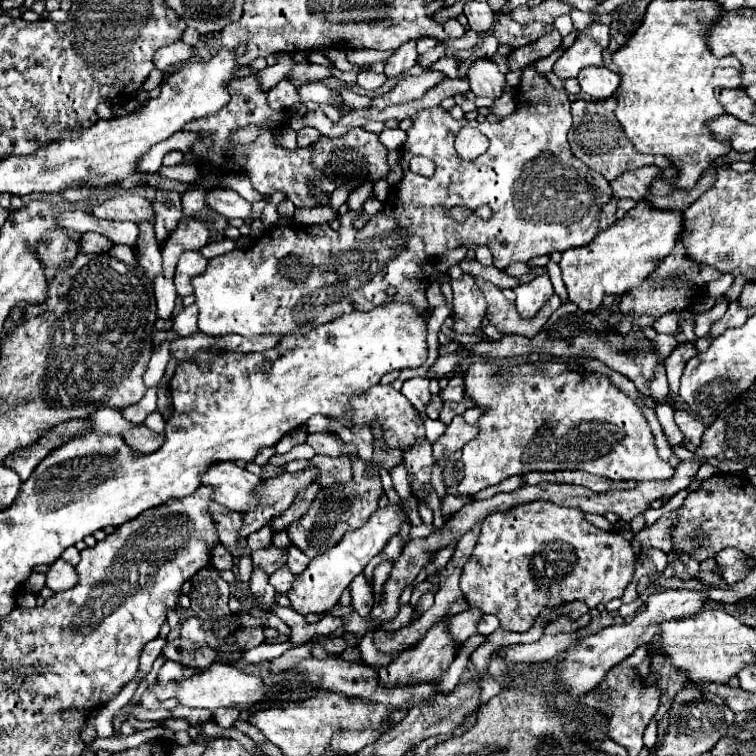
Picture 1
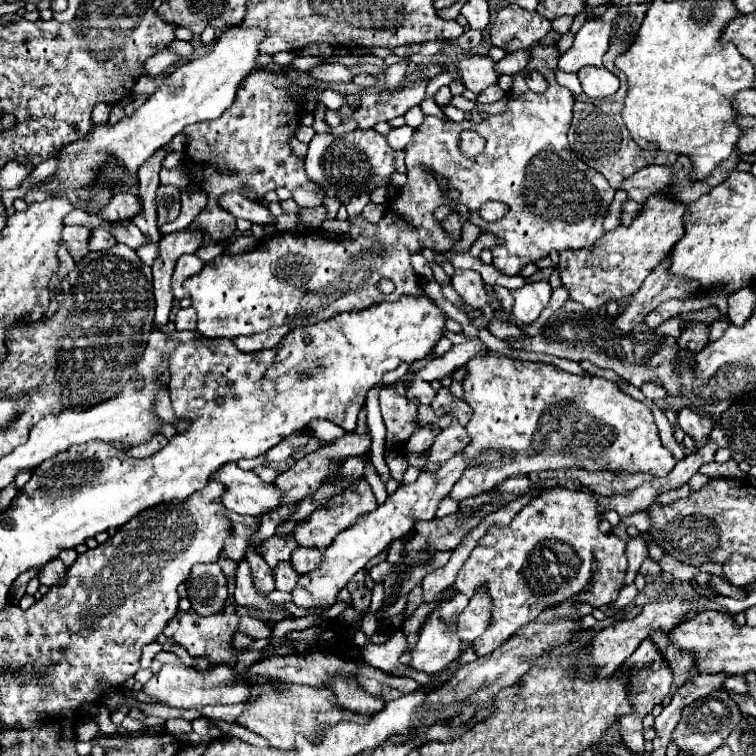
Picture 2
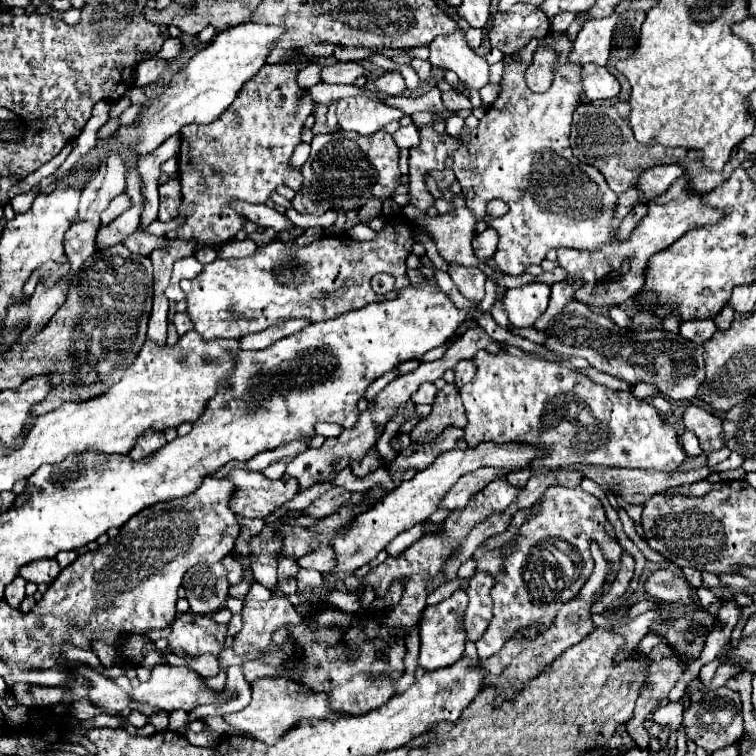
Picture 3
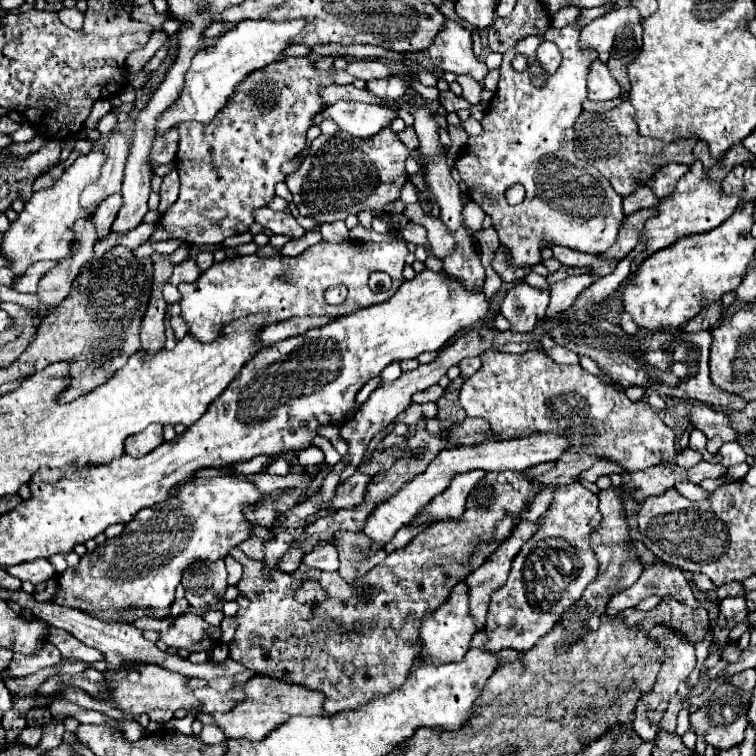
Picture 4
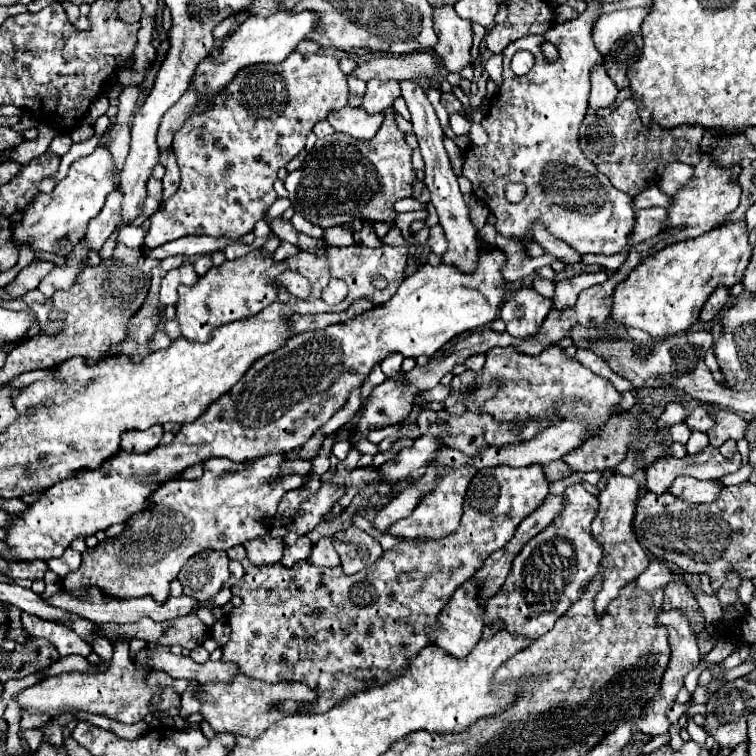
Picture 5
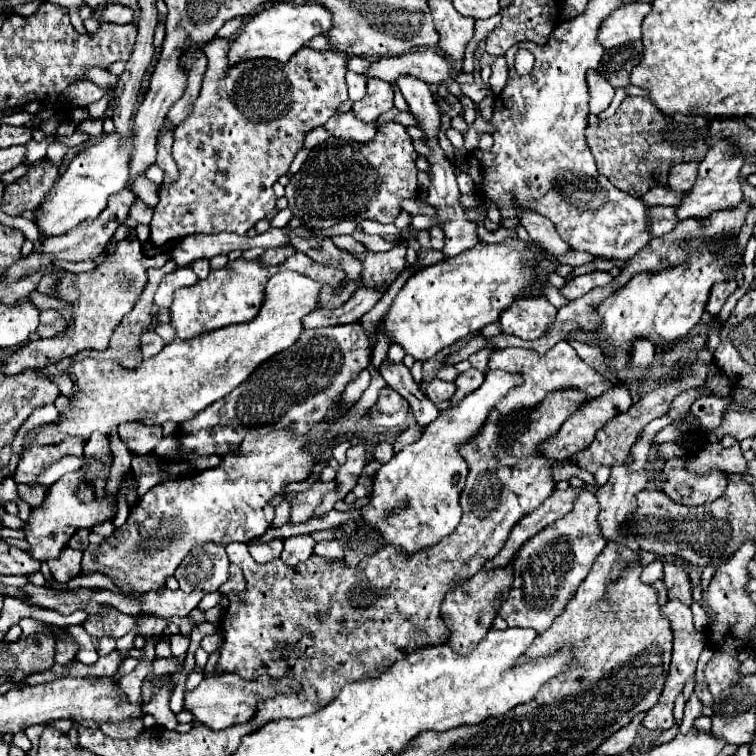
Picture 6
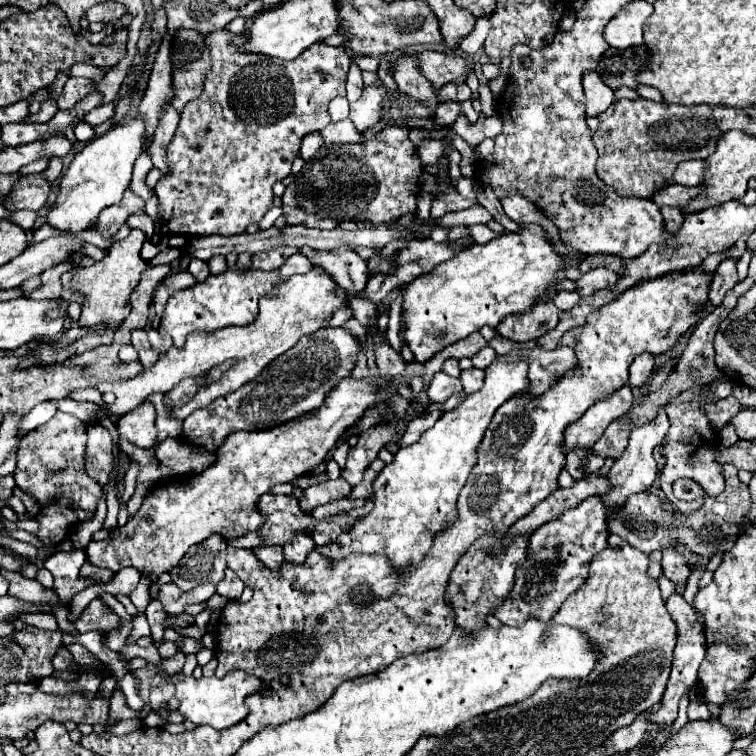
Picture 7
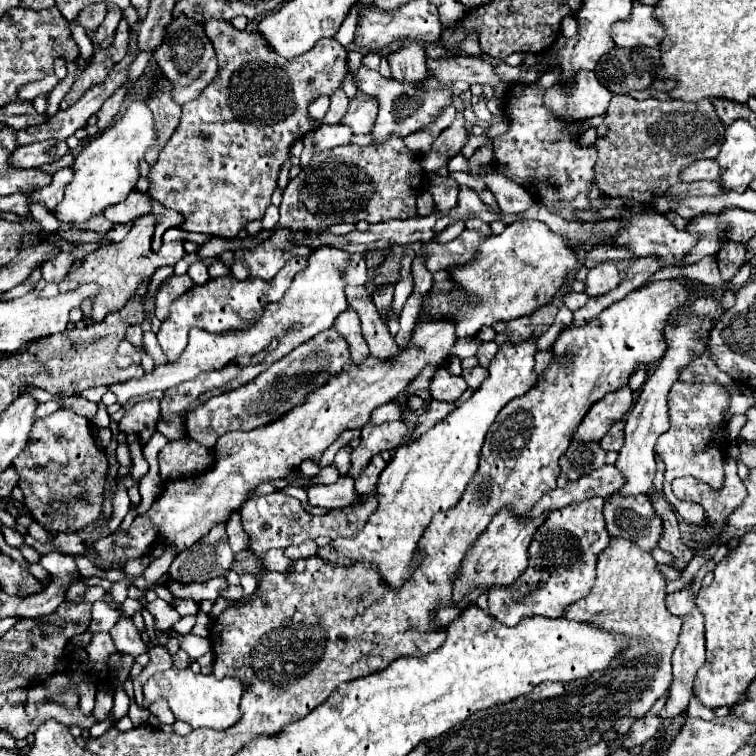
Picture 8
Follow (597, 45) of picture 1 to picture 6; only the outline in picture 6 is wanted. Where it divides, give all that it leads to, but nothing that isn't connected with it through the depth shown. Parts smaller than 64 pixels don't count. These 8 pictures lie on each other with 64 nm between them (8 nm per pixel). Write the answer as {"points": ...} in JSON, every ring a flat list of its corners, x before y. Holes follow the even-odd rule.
{"points":[[626,4,620,10,614,10,598,30,598,42,604,48,622,46,626,42,640,40,640,26,644,16,652,10,650,4]]}

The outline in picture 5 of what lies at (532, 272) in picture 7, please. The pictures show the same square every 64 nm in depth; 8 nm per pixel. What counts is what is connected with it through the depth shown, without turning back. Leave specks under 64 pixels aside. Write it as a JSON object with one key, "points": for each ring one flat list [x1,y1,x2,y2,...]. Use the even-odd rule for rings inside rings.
{"points":[[500,250,480,252,480,262,474,274,462,274,446,264,440,264,436,268,424,264,412,276,404,278,398,292,388,302,370,308,352,320,288,338,288,342,280,350,258,358,244,374,244,378,228,394,212,402,212,406,208,406,208,410,196,422,182,426,182,430,168,446,158,446,148,454,120,452,116,458,104,462,96,470,80,470,72,474,72,478,60,480,54,486,46,488,40,498,30,504,22,514,10,514,10,524,6,526,4,538,6,550,2,552,4,560,32,562,62,556,72,540,94,536,98,530,106,530,112,524,126,522,138,510,148,508,150,496,156,492,156,488,160,488,162,482,166,484,194,464,204,464,210,458,250,462,268,454,288,454,302,448,314,436,314,432,332,418,334,412,344,408,348,394,368,378,372,368,390,354,400,352,410,358,418,358,422,354,432,356,452,338,488,326,492,320,496,320,504,302,504,278,500,274,500,268,504,264,506,256]]}

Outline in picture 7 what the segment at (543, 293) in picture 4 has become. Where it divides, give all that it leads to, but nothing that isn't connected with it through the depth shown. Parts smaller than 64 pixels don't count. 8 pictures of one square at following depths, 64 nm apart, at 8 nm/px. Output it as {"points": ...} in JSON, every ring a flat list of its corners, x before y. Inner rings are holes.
{"points":[[540,302,528,314,510,314,500,326,496,326,498,334,510,338,514,342,530,342,544,336,558,324,558,308,553,302]]}

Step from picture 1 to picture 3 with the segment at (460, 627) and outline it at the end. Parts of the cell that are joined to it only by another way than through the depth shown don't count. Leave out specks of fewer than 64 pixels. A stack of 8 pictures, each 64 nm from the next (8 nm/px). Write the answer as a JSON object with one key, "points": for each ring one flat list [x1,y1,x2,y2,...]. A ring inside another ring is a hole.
{"points":[[476,574,470,578,470,588,468,588,470,604,464,612,464,632,466,638,472,642,476,642,484,634,484,630,492,620,490,588,492,588,490,574]]}

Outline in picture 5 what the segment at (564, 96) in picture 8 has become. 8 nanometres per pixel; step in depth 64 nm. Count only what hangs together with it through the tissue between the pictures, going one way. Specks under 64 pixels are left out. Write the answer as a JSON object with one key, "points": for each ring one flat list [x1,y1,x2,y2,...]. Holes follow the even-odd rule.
{"points":[[598,64,592,68,590,82,592,82,592,92,590,92,590,106,592,108,606,108,616,100,620,90,614,84,614,80,608,76,604,64]]}

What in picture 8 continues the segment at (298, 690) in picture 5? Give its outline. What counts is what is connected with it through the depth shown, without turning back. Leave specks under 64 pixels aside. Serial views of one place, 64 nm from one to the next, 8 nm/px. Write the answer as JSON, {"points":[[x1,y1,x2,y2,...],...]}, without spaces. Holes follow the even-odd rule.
{"points":[[170,668,166,672,154,674,144,684,144,696,146,696,148,704,152,704,158,698,166,698,176,720,184,720,192,728,208,726,214,730,226,730,240,720,240,698,244,694,244,690,246,690,246,686,242,684,240,678,226,676,222,680,216,680,214,676,194,674,190,668,186,668,186,670]]}

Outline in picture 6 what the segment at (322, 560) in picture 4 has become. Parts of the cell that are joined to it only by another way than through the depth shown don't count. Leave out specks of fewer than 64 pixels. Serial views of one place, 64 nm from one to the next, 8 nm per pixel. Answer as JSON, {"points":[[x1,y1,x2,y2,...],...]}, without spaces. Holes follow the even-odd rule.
{"points":[[322,540,314,546,314,554,320,558,328,558,328,560,342,560,344,558,344,546,346,540]]}

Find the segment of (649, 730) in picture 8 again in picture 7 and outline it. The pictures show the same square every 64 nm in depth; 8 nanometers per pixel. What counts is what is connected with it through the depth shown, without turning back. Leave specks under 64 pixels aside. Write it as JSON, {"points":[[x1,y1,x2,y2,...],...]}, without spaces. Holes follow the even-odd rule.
{"points":[[640,714,630,726,624,726,624,728,616,730,604,742,604,748,614,748,616,752,628,752,644,738,644,732,646,732,648,726,650,726,650,722,646,720,646,714]]}

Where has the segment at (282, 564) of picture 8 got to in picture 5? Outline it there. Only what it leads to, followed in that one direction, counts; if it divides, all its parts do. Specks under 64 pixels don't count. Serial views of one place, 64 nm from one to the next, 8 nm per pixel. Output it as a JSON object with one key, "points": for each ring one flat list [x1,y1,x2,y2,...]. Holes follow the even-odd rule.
{"points":[[268,534,264,538,256,538,252,542,244,542,244,550,248,554,248,560,254,564,276,564,282,558,282,538,270,538]]}

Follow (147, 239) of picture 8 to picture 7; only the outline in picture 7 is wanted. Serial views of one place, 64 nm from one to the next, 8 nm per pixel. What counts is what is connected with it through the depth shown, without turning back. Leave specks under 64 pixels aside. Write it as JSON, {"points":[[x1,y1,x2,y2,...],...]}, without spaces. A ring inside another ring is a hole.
{"points":[[134,228,128,238,120,240,120,242,114,242,110,246,110,254,92,264,92,266,82,266,82,268,74,268,66,274,62,274,62,286,68,288,68,290,74,290,78,294,84,296,84,302,82,302,82,314,78,318,78,324,80,328,88,330,86,336,78,338,76,342,72,342,70,346,66,348,60,348,60,350,54,350,50,344,32,344,32,350,36,354,28,356,26,360,22,360,16,368,22,370,22,368,28,368,32,364,36,366,48,366,48,364,56,364,56,362,64,362,68,356,74,356,74,354,82,354,84,350,90,350,90,348,96,348,96,346,102,346,102,344,110,344,112,342,112,334,114,330,120,326,120,322,128,316,128,310,130,310,130,294,132,290,138,286,140,282,140,276,146,268,152,268,152,266,160,266,160,264,170,264,172,260,176,260,180,256,180,250,178,248,168,248,164,246,152,260,142,260,140,256,140,250,142,250,142,244,146,240,146,234,138,228],[92,326,106,326,104,328,104,334,98,334,96,330,90,330]]}

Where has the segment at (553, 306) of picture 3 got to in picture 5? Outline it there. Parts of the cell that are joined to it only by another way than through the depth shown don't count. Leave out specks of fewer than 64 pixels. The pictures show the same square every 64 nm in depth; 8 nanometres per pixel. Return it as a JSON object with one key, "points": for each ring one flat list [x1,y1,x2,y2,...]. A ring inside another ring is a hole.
{"points":[[596,272,596,274,576,274,570,280,560,280,556,282,556,290,554,290,554,298,552,298,552,306,554,310,564,310,576,304,576,298,582,290,594,286,594,284,602,284,606,282,606,274,604,272]]}

